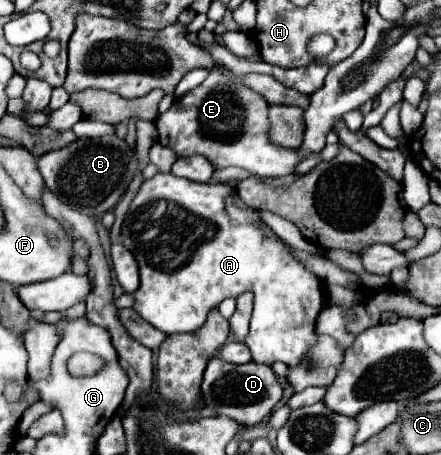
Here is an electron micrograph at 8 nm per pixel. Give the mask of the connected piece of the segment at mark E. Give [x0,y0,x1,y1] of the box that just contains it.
[155,66,303,176]

